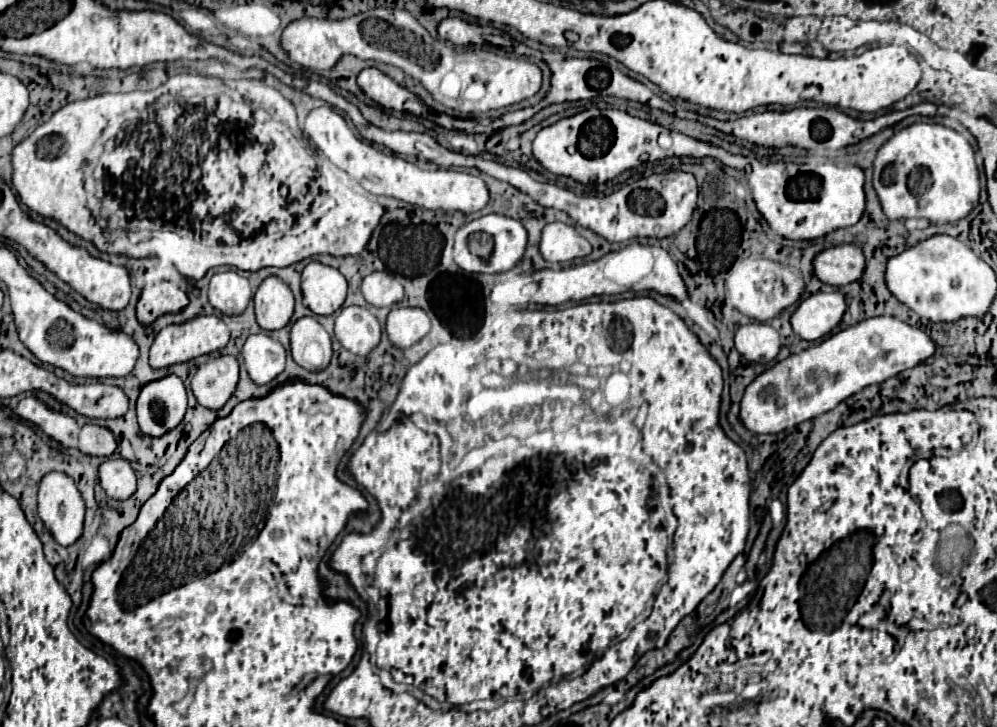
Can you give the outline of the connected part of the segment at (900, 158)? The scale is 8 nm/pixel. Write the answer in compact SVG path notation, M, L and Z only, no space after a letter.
M916 122L886 140L874 160L874 190L890 220L928 218L934 224L958 222L980 196L974 150L956 130L942 124Z

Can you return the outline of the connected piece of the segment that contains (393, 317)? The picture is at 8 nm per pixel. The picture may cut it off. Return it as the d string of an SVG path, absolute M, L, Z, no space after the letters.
M398 306L388 314L386 332L394 346L410 348L430 332L430 318L418 306Z

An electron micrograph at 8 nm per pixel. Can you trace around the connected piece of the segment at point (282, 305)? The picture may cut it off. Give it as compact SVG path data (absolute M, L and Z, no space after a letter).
M268 276L256 290L254 306L256 320L262 330L278 330L284 328L292 318L294 294L282 278Z

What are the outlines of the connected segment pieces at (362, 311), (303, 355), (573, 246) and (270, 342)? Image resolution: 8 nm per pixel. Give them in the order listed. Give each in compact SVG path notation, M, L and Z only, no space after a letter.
M346 306L338 312L334 324L336 340L350 352L366 356L380 342L380 322L378 318L362 306Z
M304 316L292 324L290 352L306 370L322 370L332 358L332 338L314 316Z
M550 222L542 228L540 254L548 262L566 262L590 254L590 242L564 222Z
M264 332L248 336L242 348L242 356L250 378L260 386L274 380L286 364L286 348Z

